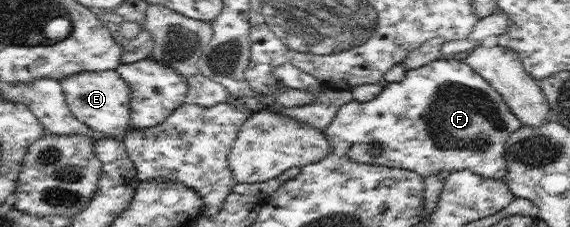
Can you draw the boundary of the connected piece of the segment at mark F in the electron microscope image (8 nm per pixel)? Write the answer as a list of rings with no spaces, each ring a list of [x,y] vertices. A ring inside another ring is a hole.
[[[434,59],[427,65],[405,72],[403,81],[388,83],[378,97],[364,103],[353,99],[351,103],[339,107],[332,123],[324,131],[329,141],[350,142],[347,155],[358,163],[407,169],[423,178],[470,170],[484,178],[504,179],[507,172],[506,140],[523,126],[504,98],[463,59]],[[374,147],[378,147],[381,154],[371,157],[369,151]]]

